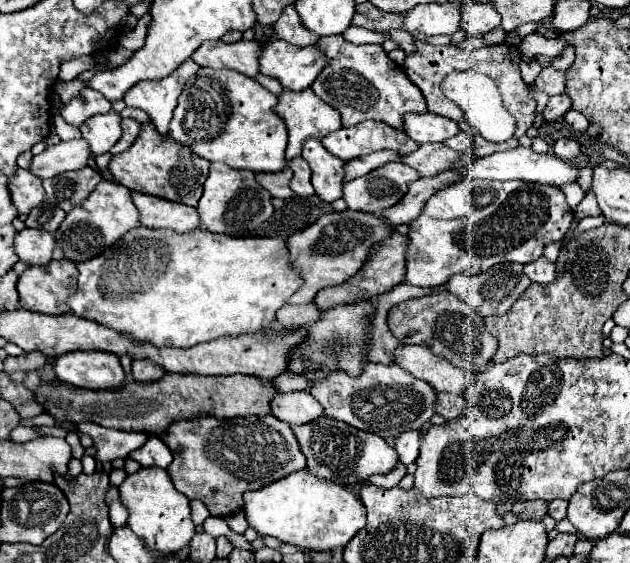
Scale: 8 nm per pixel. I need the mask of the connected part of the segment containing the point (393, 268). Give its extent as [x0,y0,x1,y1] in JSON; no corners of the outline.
[314,231,408,309]

